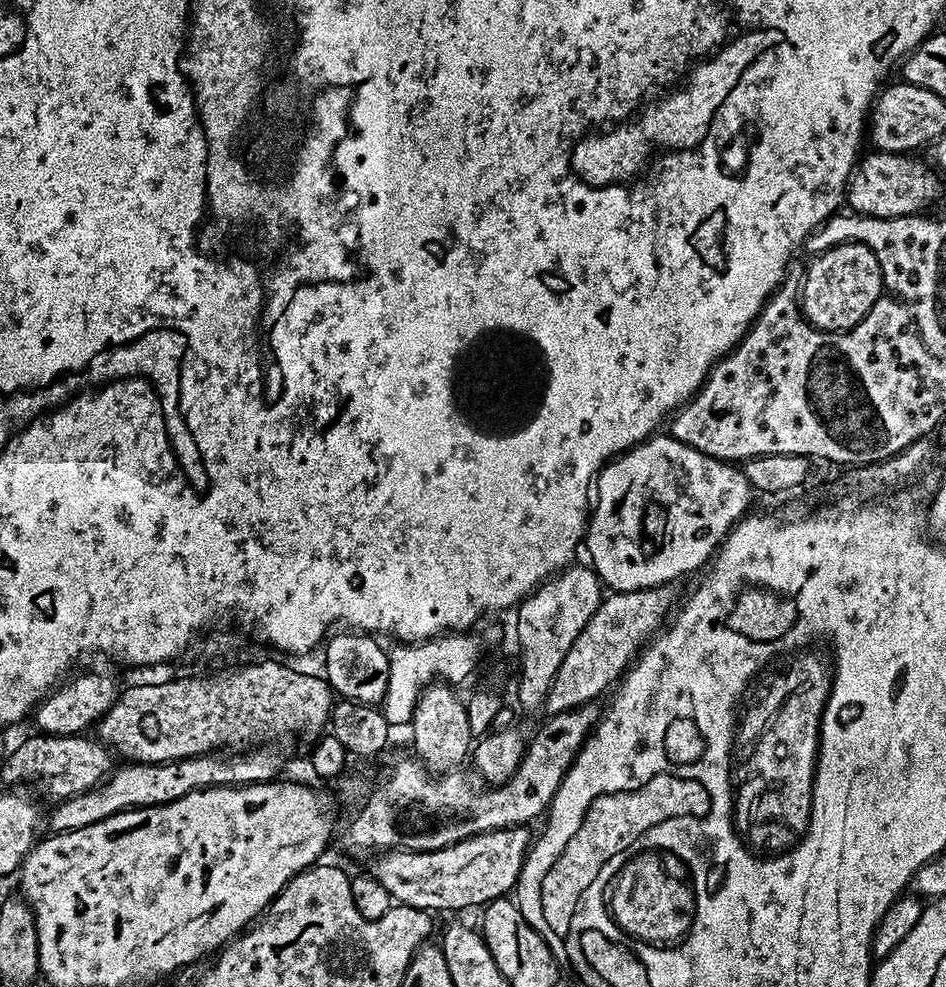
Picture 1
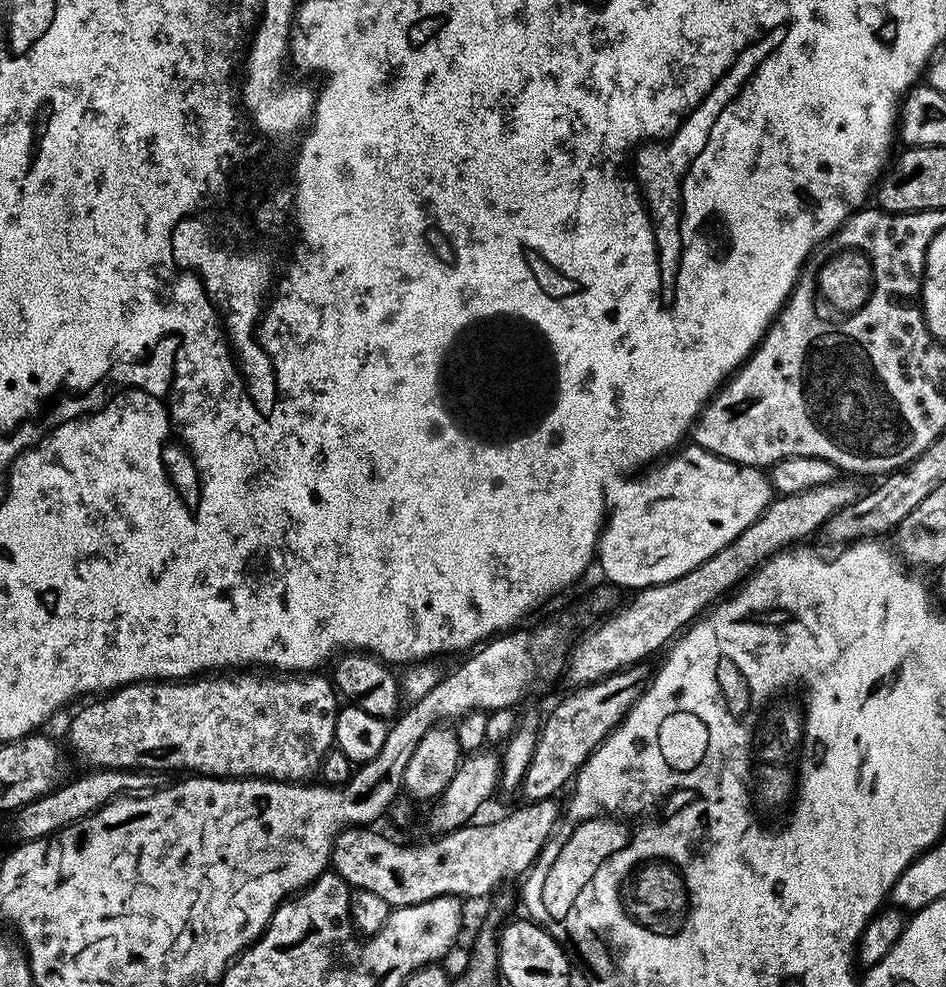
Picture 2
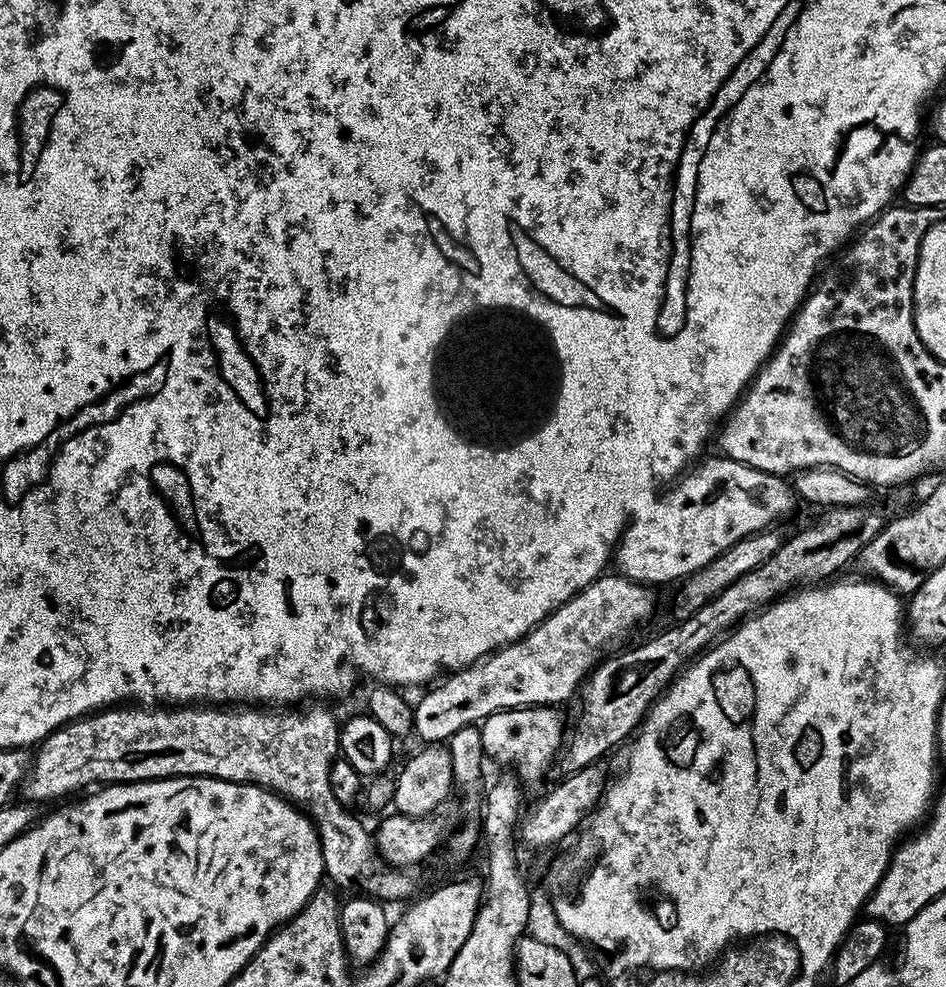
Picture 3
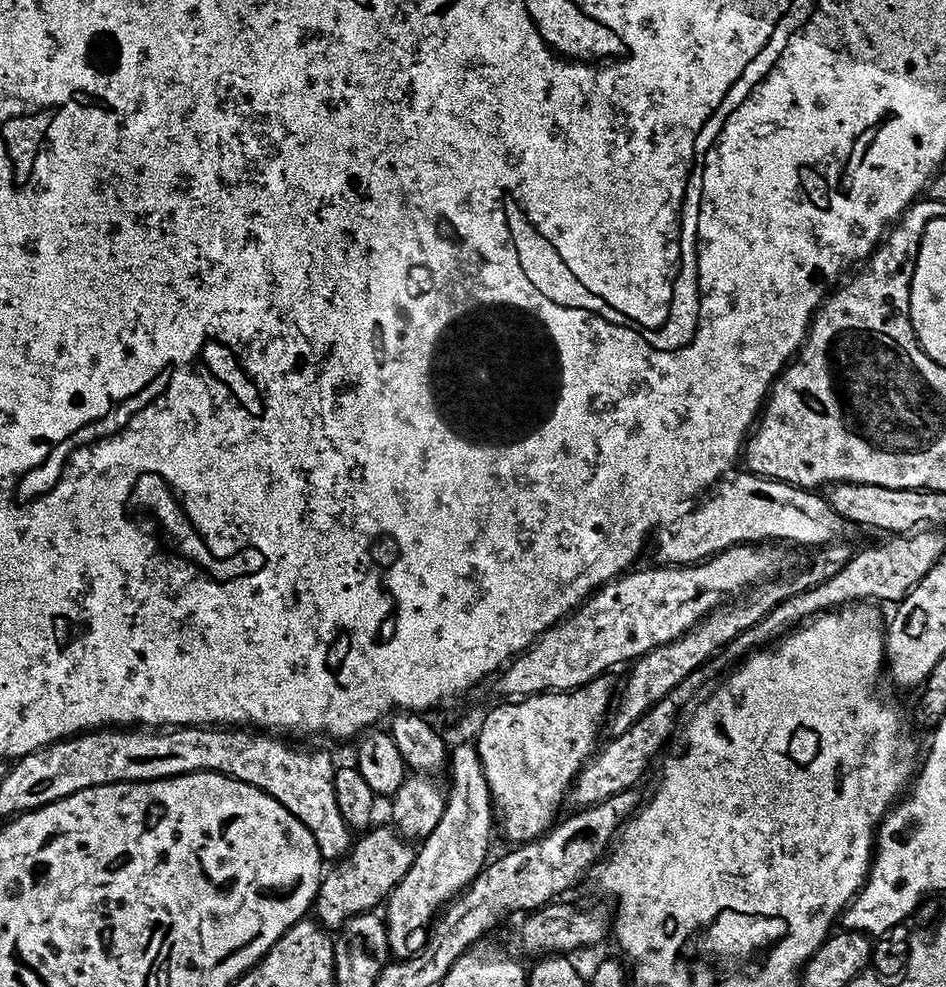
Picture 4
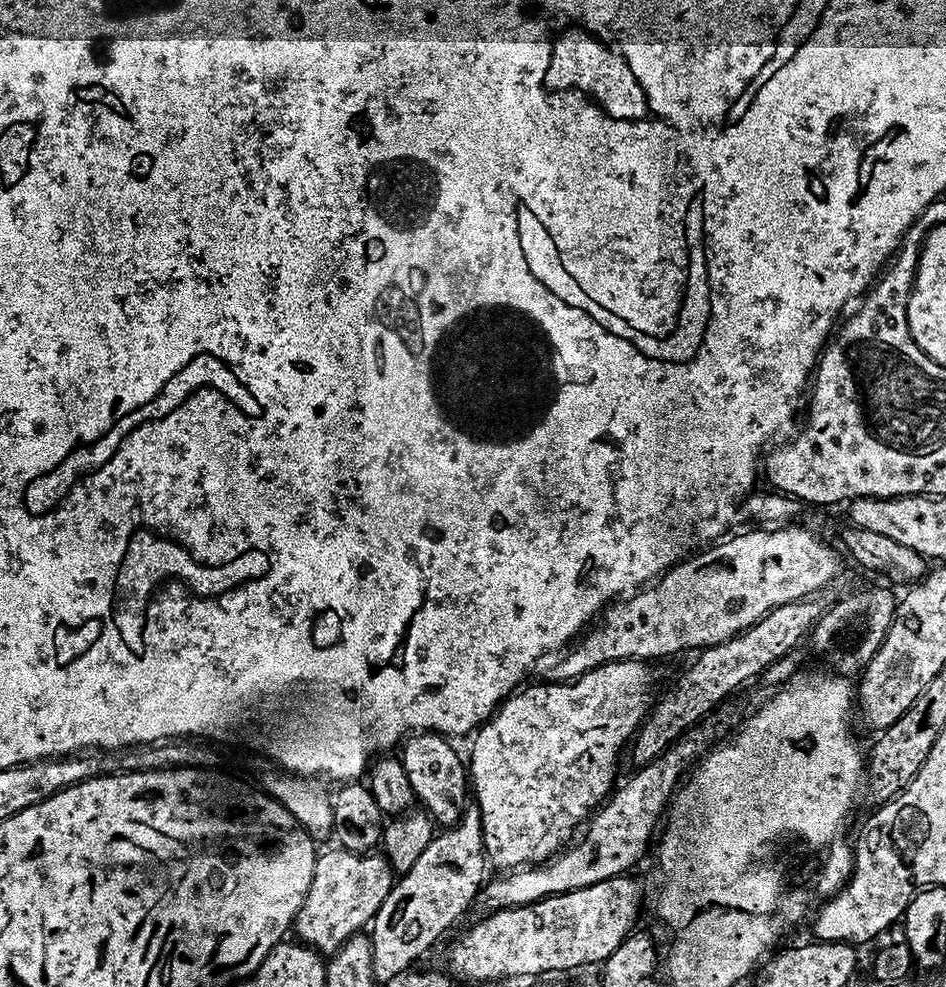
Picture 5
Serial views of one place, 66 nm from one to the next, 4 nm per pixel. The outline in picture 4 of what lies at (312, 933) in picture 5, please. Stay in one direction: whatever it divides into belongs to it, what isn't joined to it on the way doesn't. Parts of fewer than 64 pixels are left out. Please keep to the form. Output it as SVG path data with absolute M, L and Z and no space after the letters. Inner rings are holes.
M373 826L355 841L348 852L331 865L320 878L320 888L314 901L314 916L325 929L339 930L355 915L379 909L390 893L402 882L406 870L414 862L417 849L395 828Z

